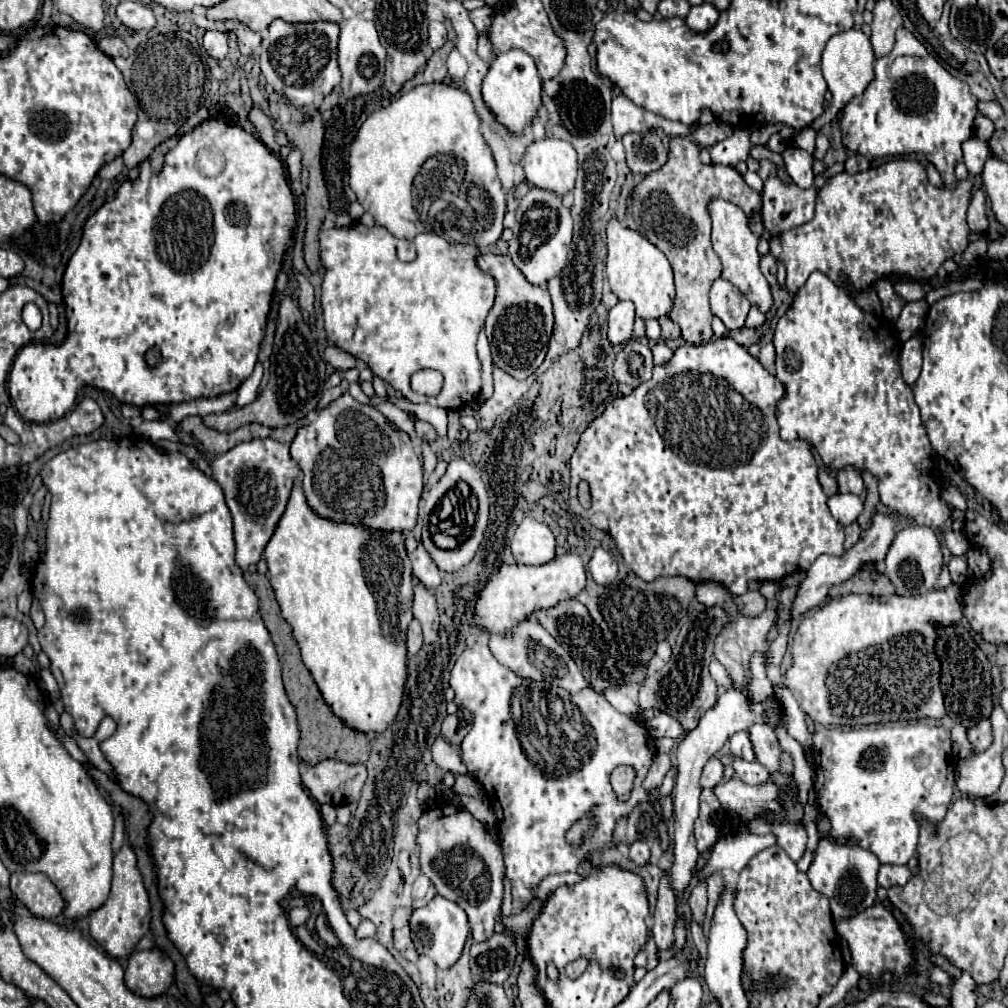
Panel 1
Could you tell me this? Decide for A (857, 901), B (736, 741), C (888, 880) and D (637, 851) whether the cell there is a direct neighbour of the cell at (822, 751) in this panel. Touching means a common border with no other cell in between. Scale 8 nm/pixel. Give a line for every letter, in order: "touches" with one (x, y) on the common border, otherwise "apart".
A: touches (859, 846)
B: apart
C: touches (893, 863)
D: apart

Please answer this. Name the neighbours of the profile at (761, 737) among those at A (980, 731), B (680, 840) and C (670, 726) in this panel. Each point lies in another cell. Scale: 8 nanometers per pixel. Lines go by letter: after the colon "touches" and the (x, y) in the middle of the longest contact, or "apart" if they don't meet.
A: apart
B: touches (756, 723)
C: apart

